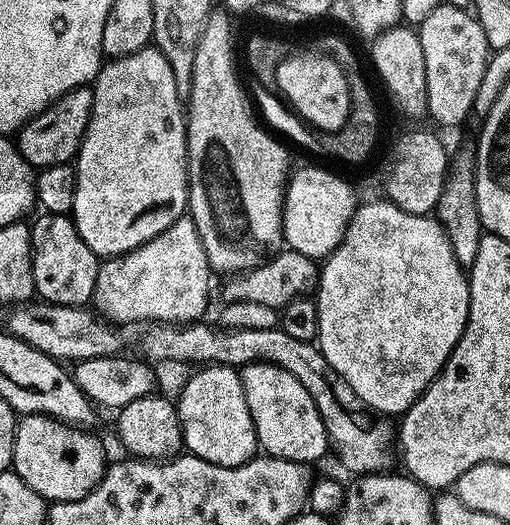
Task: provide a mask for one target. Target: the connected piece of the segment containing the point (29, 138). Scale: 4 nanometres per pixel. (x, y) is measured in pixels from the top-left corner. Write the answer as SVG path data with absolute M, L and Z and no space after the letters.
M91 87L75 88L58 97L45 112L32 117L23 128L19 129L18 147L24 161L36 170L75 161L76 153L80 151L80 143L83 142L88 129L91 113Z

